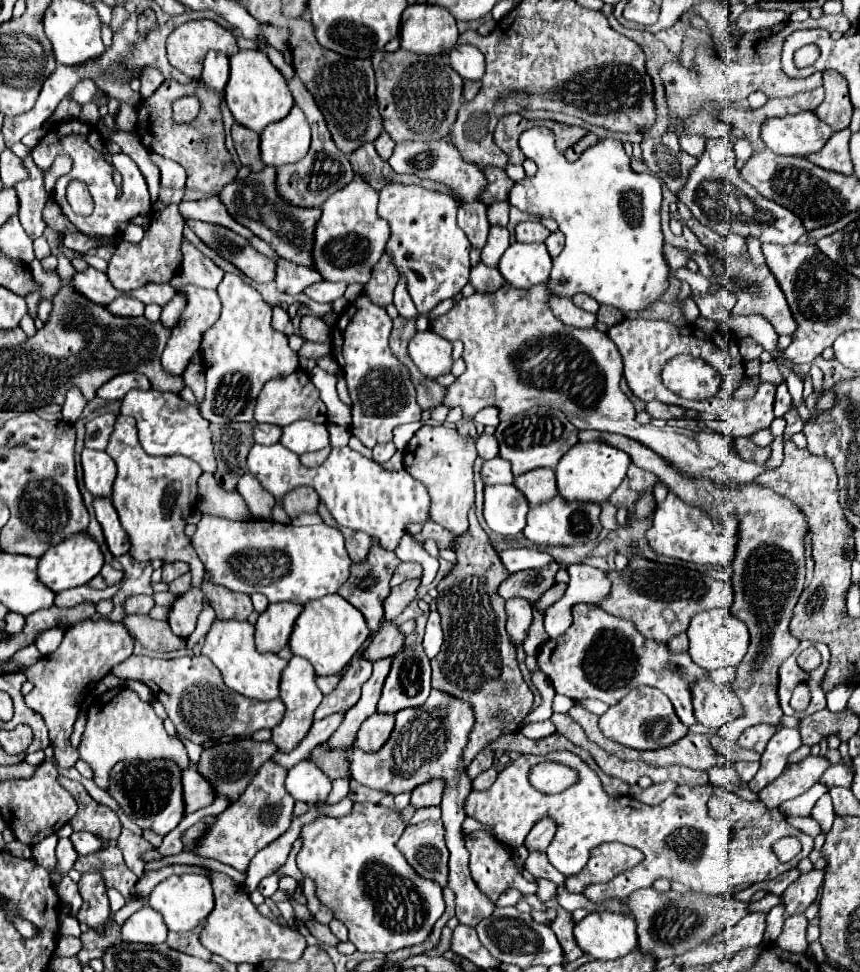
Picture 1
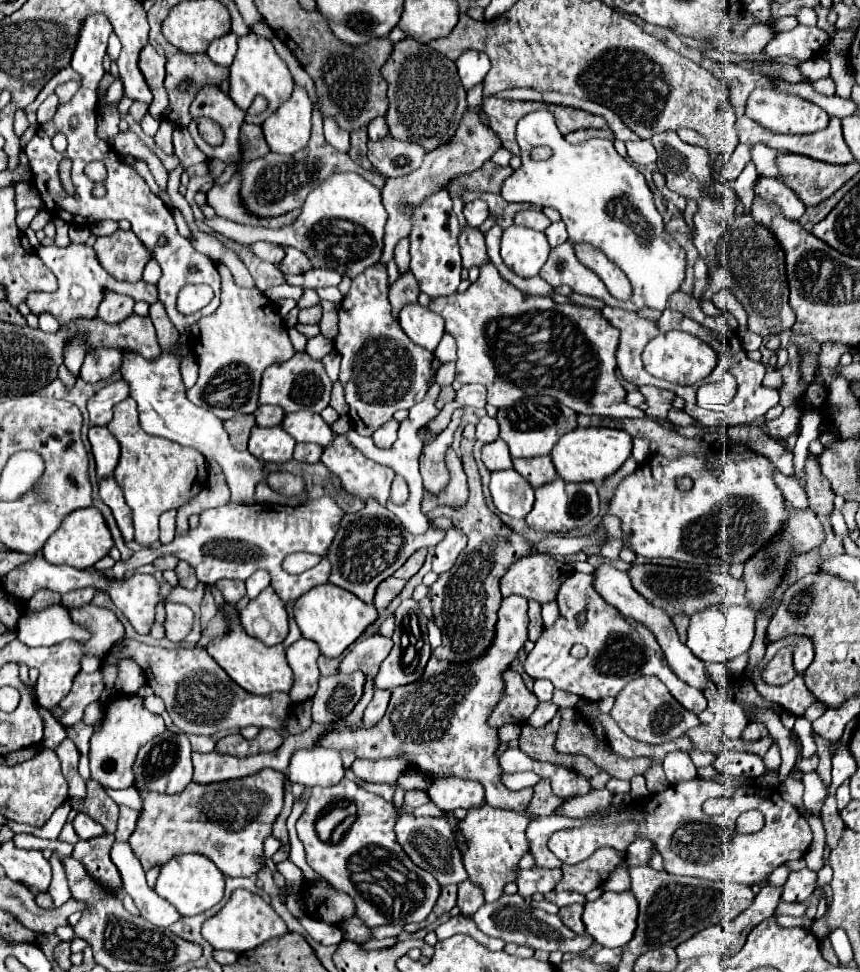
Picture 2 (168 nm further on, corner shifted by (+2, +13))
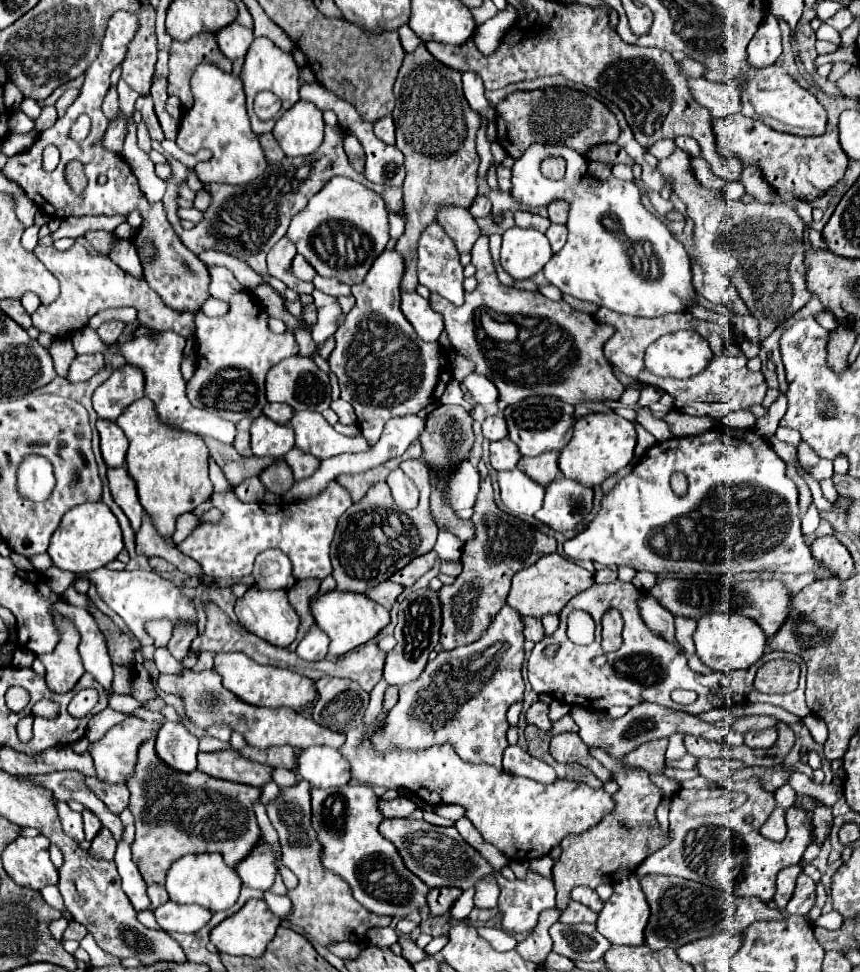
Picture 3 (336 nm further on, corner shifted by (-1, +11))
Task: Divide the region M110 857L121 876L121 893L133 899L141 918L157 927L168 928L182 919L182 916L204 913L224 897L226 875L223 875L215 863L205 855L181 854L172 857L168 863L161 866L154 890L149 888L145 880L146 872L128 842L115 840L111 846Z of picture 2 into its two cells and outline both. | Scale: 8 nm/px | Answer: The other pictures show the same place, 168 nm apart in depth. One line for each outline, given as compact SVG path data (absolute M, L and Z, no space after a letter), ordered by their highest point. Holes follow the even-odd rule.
M115 840L110 857L121 876L121 893L133 899L141 918L161 928L171 927L182 919L174 905L149 888L146 872L128 842Z
M181 854L161 866L154 891L175 906L184 917L194 916L217 905L225 893L225 877L215 863L201 854Z

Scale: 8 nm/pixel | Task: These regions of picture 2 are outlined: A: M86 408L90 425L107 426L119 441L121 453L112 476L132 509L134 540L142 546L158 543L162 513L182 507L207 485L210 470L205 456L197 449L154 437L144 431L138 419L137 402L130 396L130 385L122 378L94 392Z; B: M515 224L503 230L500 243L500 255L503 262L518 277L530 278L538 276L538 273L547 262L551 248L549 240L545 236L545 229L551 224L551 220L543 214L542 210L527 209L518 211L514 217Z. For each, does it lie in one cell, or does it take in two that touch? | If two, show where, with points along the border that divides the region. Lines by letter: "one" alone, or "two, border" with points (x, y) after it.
A: two, border (129, 396), (119, 401), (111, 409), (113, 413), (107, 425)
B: two, border (514, 224), (528, 226), (543, 232)

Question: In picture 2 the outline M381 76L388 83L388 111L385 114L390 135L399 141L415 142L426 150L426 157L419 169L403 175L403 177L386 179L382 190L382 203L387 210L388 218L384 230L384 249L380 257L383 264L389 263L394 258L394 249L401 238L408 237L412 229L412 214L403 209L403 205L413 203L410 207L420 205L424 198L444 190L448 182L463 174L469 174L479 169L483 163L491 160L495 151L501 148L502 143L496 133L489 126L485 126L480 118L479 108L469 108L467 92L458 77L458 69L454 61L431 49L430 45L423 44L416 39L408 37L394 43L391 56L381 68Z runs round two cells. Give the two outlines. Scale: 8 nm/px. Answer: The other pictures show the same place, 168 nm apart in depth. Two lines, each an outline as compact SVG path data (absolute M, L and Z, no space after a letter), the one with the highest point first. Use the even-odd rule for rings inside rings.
M407 36L394 43L391 56L381 68L381 76L388 83L388 111L384 117L391 137L415 142L430 152L455 136L468 102L454 61Z
M469 108L464 113L462 121L456 129L455 136L445 145L433 151L426 152L419 169L403 175L403 177L386 179L382 190L382 203L387 210L388 218L384 230L384 249L380 257L383 264L389 263L394 258L394 249L401 238L408 237L412 229L412 214L403 209L403 205L413 203L410 207L420 205L424 198L444 190L448 182L463 174L469 174L479 169L483 163L491 160L495 151L501 148L502 143L496 133L489 126L485 126L480 118L479 108Z

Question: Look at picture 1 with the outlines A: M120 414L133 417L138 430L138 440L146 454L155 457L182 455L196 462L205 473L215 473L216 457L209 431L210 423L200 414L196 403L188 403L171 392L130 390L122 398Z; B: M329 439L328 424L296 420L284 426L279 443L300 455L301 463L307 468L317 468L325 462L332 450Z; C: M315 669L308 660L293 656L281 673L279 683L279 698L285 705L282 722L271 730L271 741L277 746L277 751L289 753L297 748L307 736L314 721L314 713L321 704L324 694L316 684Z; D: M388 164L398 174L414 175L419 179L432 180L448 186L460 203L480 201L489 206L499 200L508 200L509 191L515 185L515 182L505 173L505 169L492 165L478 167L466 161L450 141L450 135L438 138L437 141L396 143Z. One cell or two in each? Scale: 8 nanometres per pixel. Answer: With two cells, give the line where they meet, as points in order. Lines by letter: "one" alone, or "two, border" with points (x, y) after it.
A: one
B: two, border (328, 444), (320, 449), (300, 455)
C: one
D: two, border (484, 167), (483, 173), (487, 183), (480, 196), (480, 200)

